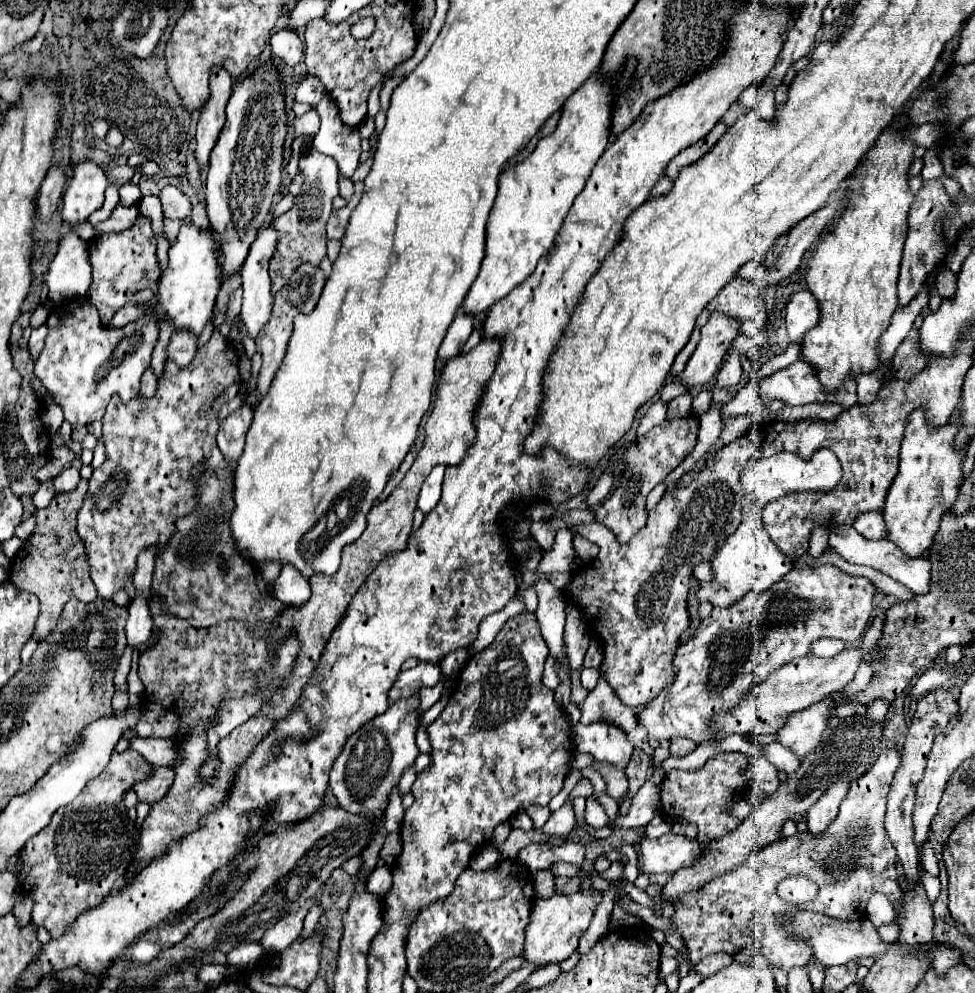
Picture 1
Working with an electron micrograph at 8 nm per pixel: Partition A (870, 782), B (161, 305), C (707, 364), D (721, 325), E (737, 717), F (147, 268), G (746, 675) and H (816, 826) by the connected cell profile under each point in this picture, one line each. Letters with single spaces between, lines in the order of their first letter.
A
B
C D
E
F
G
H

